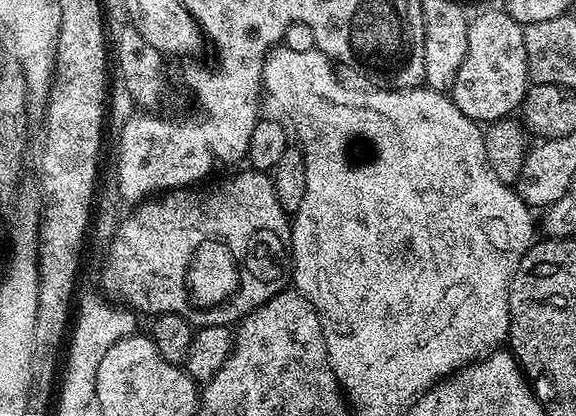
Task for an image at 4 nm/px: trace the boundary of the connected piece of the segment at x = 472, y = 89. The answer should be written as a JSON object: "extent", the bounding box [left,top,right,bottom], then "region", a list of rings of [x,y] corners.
{"extent":[450,10,530,122],"region":[[[505,10],[480,12],[469,19],[466,58],[450,89],[452,101],[466,118],[477,122],[503,120],[523,105],[530,87],[524,30],[525,25],[515,21]]]}

